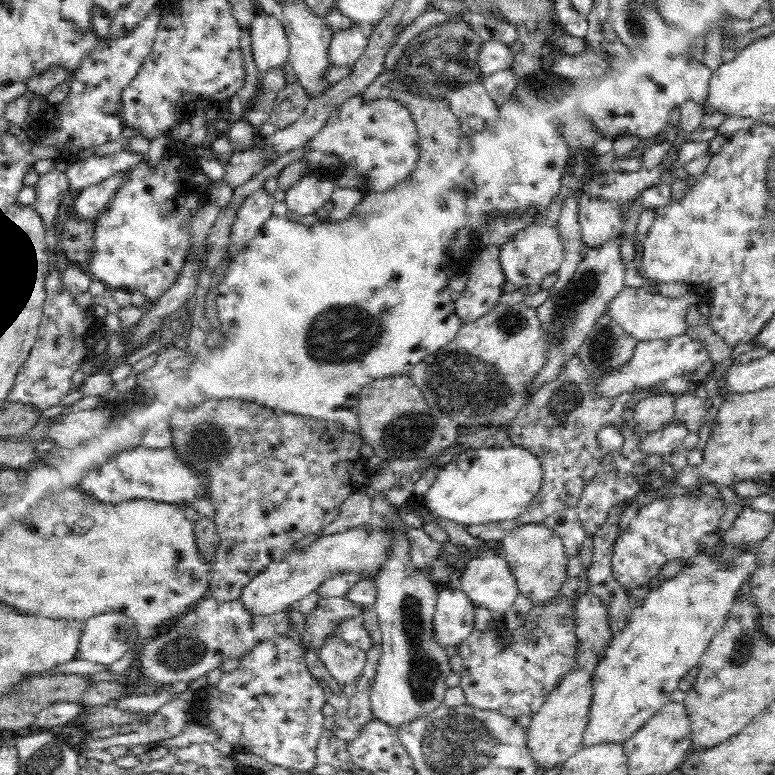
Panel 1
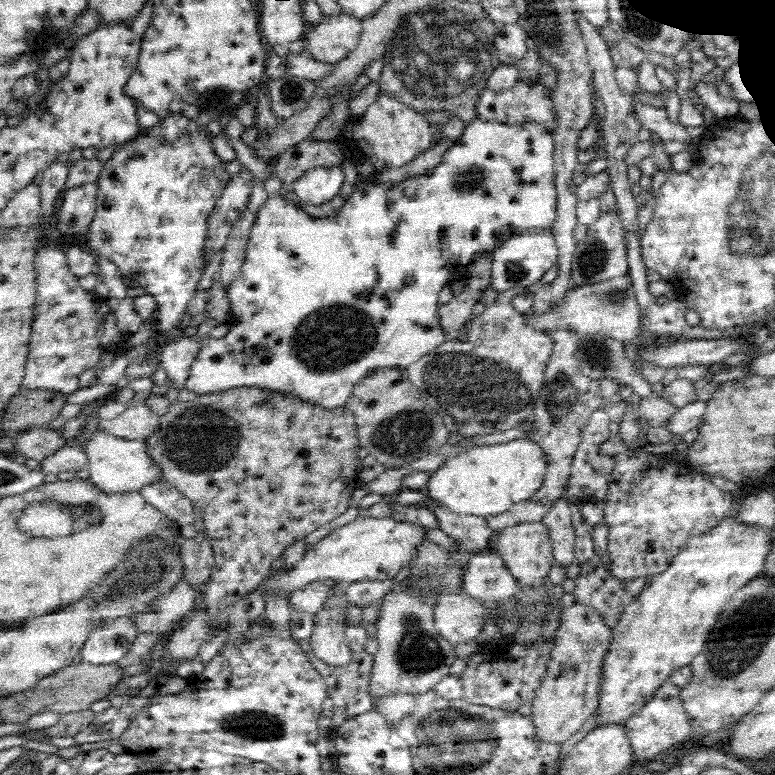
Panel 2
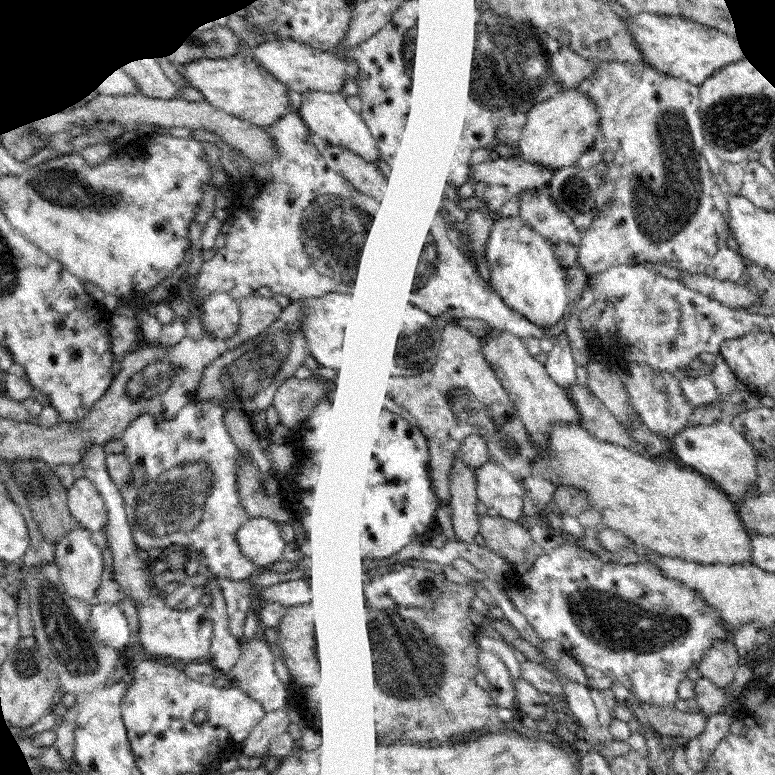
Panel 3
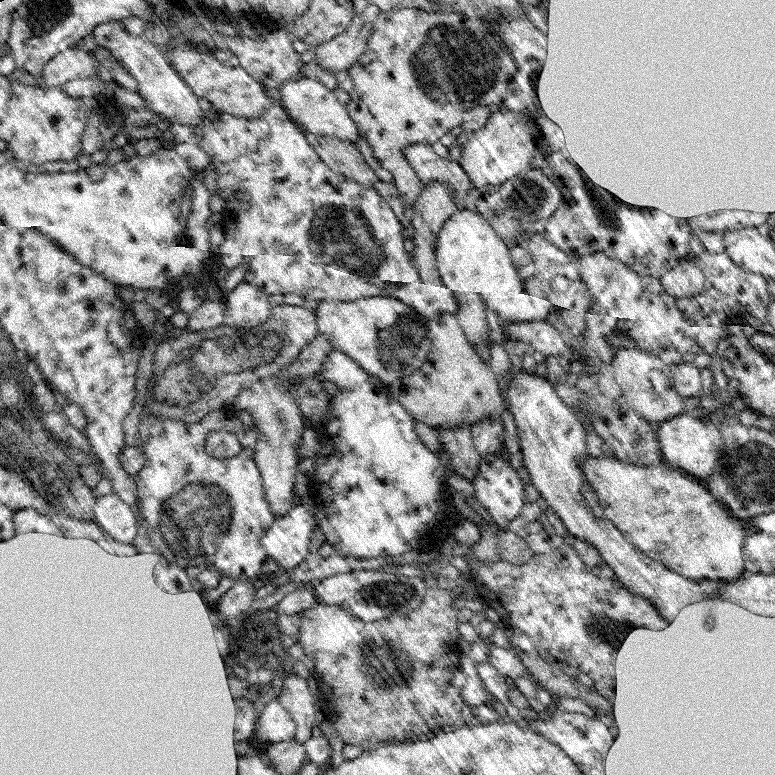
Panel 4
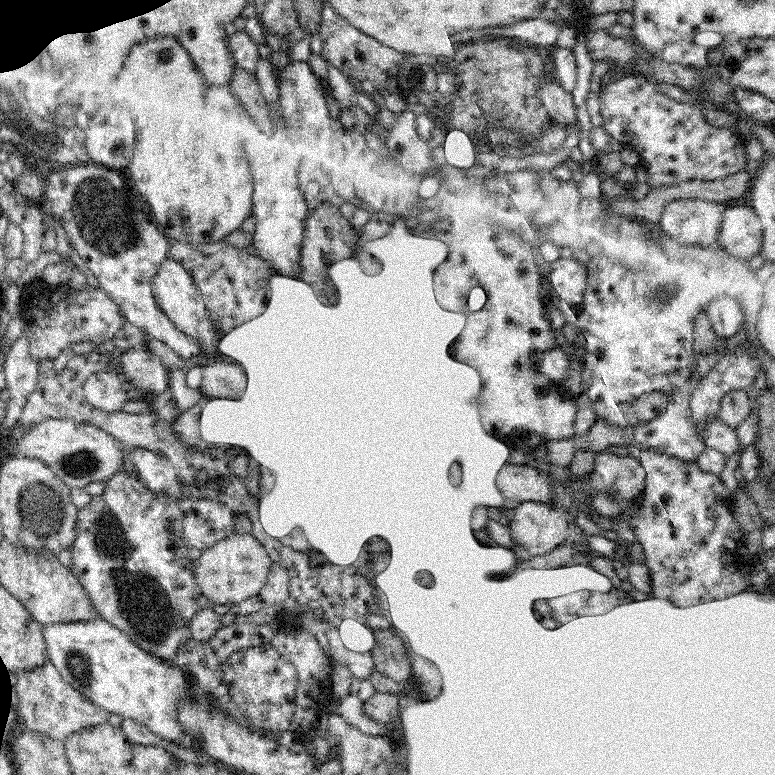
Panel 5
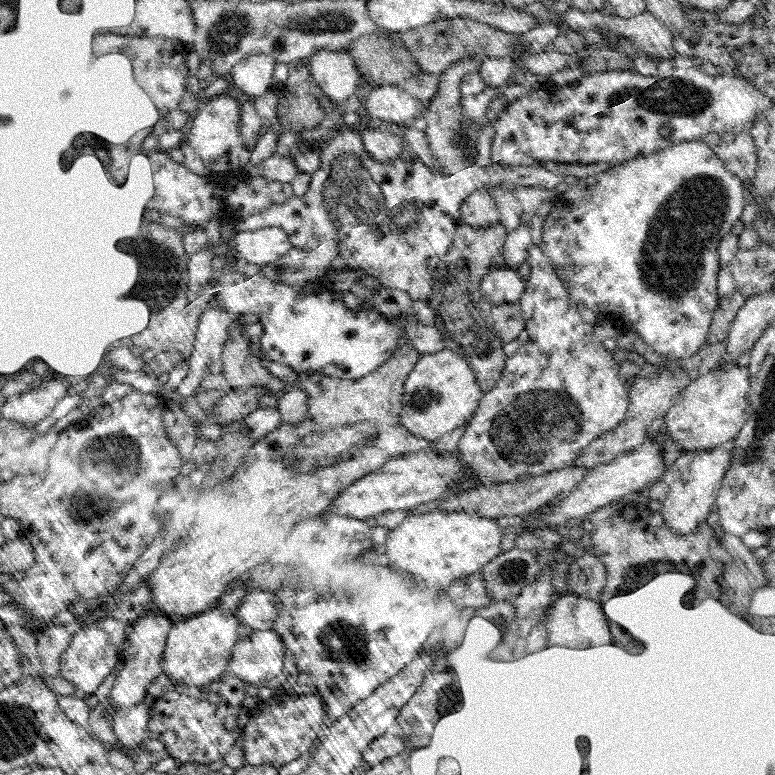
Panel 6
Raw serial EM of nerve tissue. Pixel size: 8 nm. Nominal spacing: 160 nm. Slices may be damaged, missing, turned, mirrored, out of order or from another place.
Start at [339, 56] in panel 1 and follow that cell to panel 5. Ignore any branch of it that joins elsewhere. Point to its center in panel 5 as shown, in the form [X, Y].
[724, 316]

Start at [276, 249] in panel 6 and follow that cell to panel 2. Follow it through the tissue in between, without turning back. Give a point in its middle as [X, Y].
[321, 185]

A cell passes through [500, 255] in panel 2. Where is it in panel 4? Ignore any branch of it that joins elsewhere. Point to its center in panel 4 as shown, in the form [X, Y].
[247, 306]

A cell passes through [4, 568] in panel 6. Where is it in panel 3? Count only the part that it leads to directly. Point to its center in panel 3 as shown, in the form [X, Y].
[721, 663]

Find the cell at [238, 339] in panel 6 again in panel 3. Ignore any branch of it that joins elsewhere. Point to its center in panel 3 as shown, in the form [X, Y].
[463, 502]

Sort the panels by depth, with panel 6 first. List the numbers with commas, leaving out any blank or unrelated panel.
6, 3, 4, 5, 1, 2

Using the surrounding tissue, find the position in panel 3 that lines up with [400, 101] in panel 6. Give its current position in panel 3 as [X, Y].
[91, 478]

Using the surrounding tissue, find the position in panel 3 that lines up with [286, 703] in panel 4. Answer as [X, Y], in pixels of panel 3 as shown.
[248, 700]

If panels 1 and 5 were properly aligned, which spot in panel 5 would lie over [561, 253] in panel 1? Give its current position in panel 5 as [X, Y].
[549, 554]

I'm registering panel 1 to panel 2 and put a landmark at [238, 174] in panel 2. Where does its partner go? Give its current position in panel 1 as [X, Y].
[232, 178]

